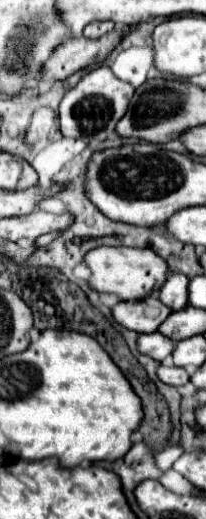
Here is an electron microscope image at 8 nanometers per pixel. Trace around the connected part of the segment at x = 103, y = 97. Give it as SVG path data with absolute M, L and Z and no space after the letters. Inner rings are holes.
M101 65L99 69L89 71L73 89L67 91L59 105L61 115L61 133L65 137L83 139L87 143L91 141L105 141L111 133L115 133L117 121L125 115L125 109L133 97L135 89L113 75L113 71L107 65Z

